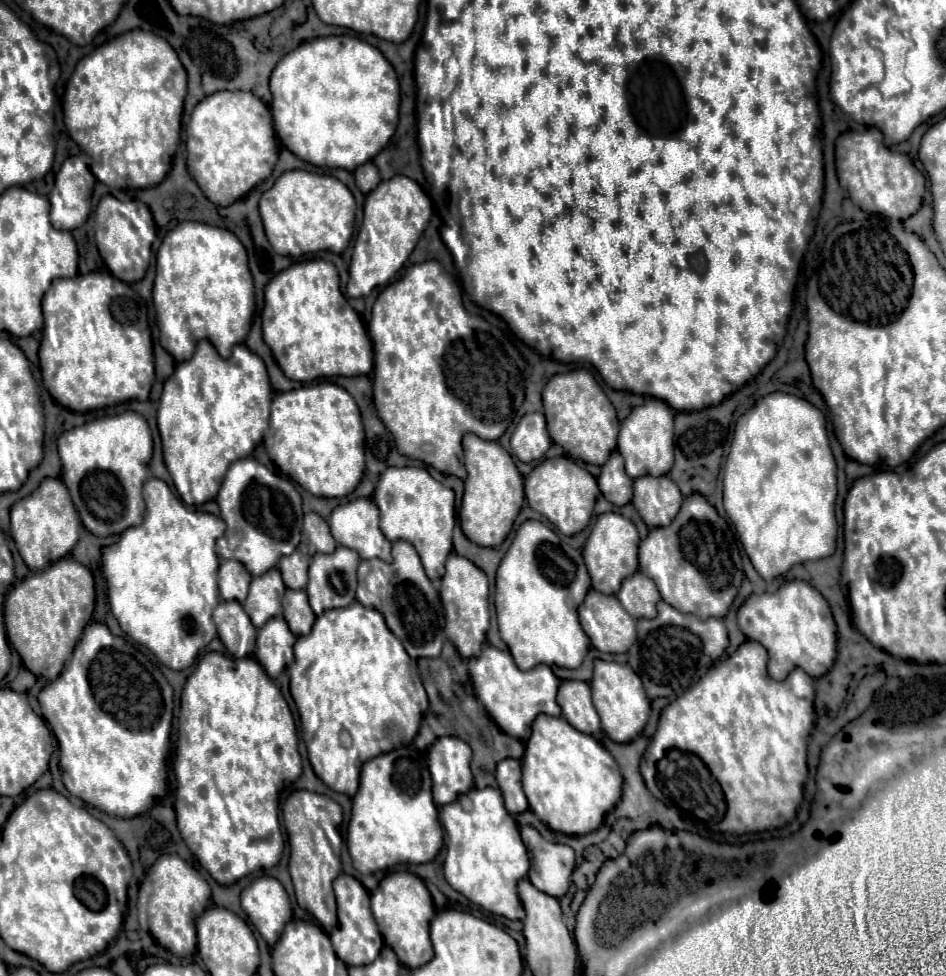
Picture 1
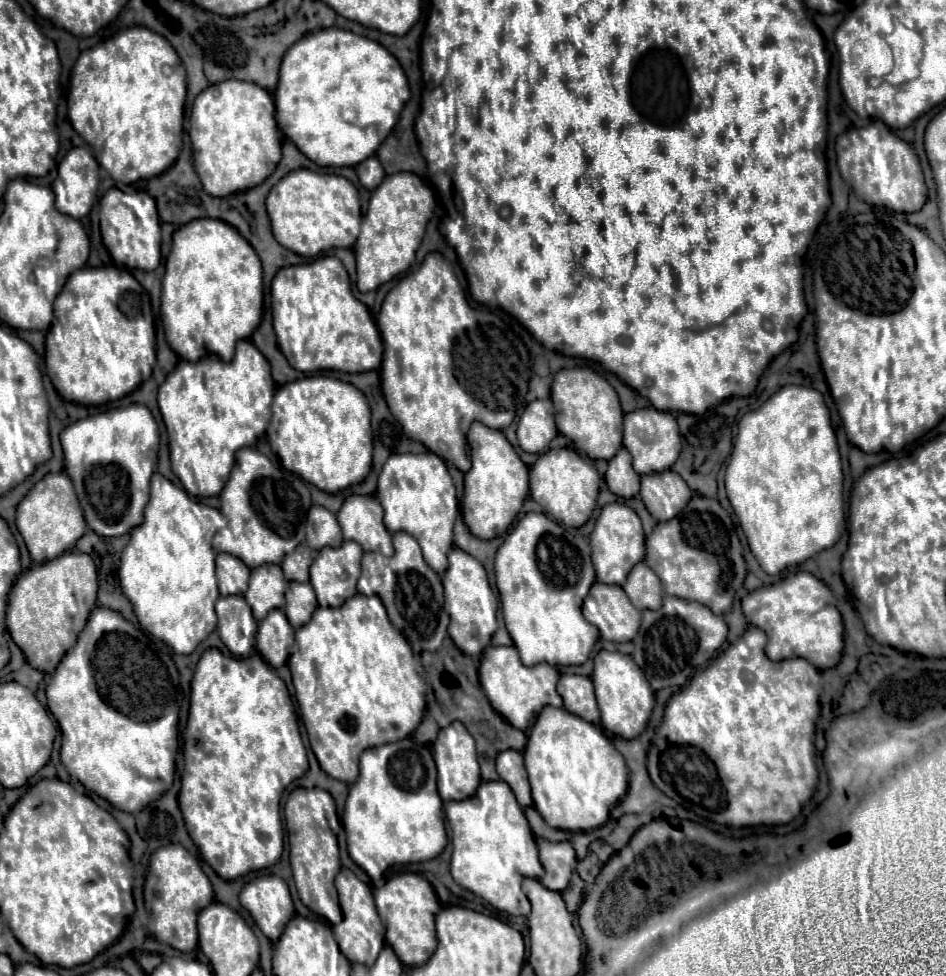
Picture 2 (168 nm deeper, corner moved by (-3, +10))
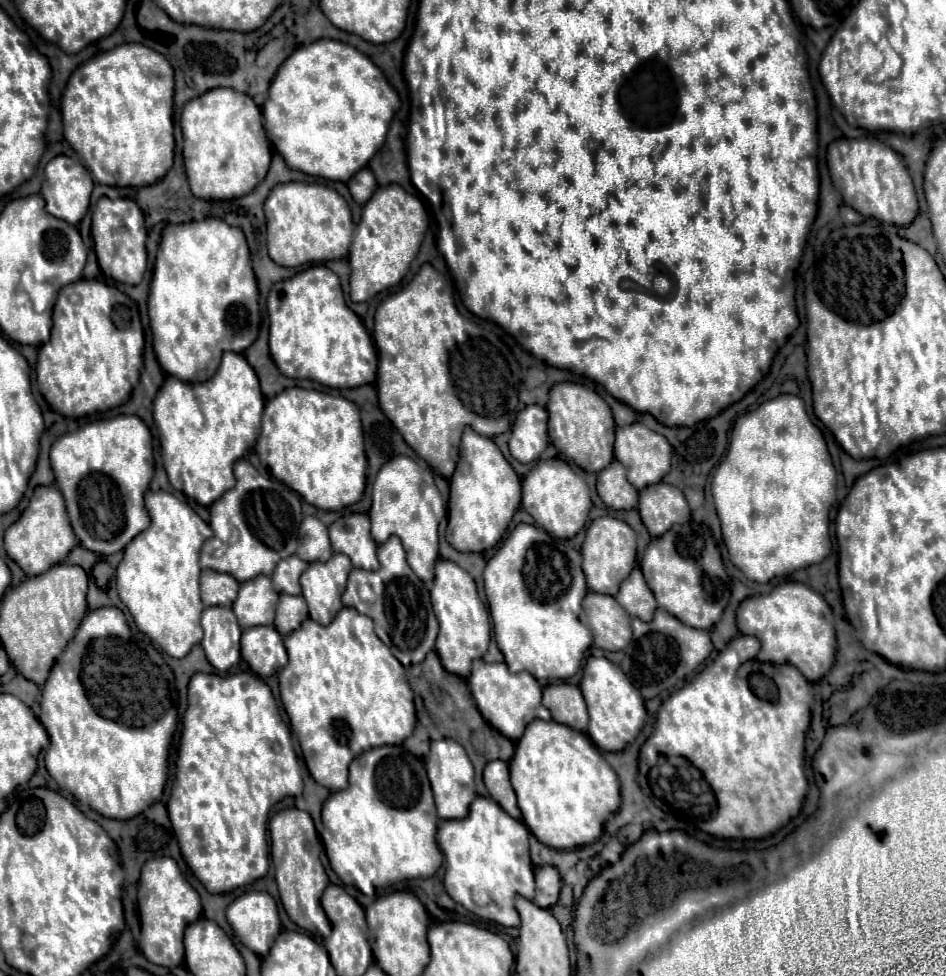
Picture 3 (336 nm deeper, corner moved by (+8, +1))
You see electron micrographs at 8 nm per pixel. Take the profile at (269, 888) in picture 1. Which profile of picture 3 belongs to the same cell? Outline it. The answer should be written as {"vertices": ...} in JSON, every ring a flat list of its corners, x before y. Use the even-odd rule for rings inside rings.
{"vertices":[[264,891,242,893,228,905,226,919,236,937,260,957,268,953,272,941,280,933,276,901]]}

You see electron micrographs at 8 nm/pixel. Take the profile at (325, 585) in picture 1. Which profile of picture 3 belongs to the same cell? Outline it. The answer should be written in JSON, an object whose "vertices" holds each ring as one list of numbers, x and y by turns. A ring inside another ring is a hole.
{"vertices":[[334,553,326,563,310,563,300,577,302,595,308,603,310,617,328,625,334,615,344,607,342,593,346,589,346,579,352,569,352,563,344,553]]}

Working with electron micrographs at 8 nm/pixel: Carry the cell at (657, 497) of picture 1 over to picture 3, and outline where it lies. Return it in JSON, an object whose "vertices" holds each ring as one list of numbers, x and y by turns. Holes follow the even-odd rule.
{"vertices":[[656,483,640,491,638,511,652,537,660,537,672,525,690,519,690,507,684,493,668,483]]}

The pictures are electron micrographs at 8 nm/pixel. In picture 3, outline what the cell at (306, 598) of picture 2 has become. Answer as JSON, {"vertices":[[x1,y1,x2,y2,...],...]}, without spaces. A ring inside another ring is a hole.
{"vertices":[[280,595,280,603,276,607,276,629,284,637,300,627,300,623,308,617,308,607,302,595]]}

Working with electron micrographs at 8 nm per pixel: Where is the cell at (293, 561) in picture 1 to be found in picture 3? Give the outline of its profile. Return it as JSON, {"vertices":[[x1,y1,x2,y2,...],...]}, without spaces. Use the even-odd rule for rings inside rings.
{"vertices":[[298,555,286,557,276,565,276,571,272,573,272,585,276,593,288,593,288,595,300,595,300,573,308,567,306,561,302,561]]}

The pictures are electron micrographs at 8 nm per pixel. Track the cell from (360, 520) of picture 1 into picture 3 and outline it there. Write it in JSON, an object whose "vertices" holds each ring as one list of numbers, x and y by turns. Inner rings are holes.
{"vertices":[[350,513,330,525,330,541,336,553,350,557,354,567,376,571,376,543,370,537,370,521,366,513]]}

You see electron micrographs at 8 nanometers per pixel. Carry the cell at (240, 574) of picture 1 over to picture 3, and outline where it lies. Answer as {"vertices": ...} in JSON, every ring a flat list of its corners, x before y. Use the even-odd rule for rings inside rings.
{"vertices":[[202,569,200,589,202,589,202,603,206,607,212,607,212,605,232,607,232,601,236,599,236,593,238,593,238,581,226,573]]}

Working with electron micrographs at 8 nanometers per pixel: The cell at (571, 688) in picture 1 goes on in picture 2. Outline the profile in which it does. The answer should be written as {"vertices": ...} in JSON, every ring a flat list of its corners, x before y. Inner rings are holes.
{"vertices":[[563,674,557,684,557,692,563,698,563,708,587,722,599,722,599,708,593,692,593,684,587,676]]}

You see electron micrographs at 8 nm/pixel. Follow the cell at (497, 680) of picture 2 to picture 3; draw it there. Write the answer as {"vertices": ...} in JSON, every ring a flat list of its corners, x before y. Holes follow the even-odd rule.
{"vertices":[[476,659,472,665,472,675,468,677,468,687,482,713,482,717,498,729,504,737,518,741,532,719,550,719,550,711,542,707,542,687,530,673,510,673,506,663,486,663]]}

